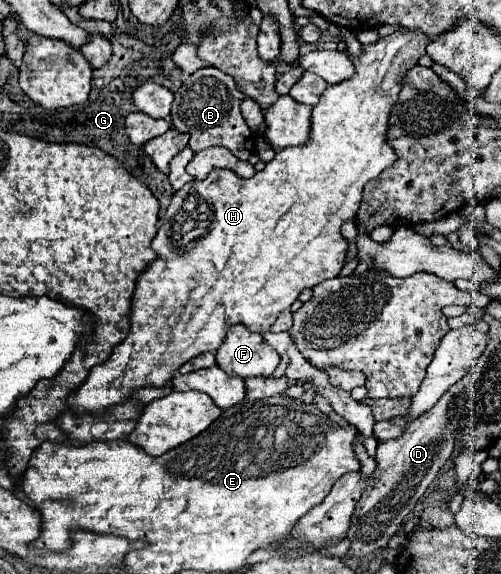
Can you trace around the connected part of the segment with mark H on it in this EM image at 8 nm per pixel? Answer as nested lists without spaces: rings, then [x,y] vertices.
[[[405,31],[365,45],[361,57],[351,57],[355,75],[349,81],[329,85],[313,107],[311,133],[305,145],[279,149],[275,159],[251,179],[243,179],[229,169],[217,169],[207,179],[189,181],[173,193],[163,225],[151,241],[157,259],[137,281],[131,331],[113,349],[111,357],[95,365],[85,383],[69,395],[67,405],[75,415],[103,413],[125,403],[141,387],[165,387],[183,363],[207,351],[215,353],[225,341],[227,329],[235,323],[245,325],[251,333],[267,333],[277,315],[289,309],[305,287],[311,289],[339,275],[349,247],[341,235],[341,225],[355,219],[365,183],[379,177],[397,159],[395,151],[385,143],[389,111],[399,95],[395,89],[399,89],[405,71],[419,61],[430,41],[419,31]]]

